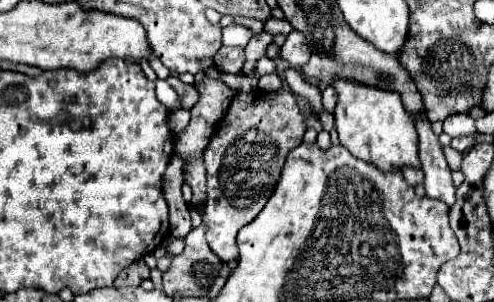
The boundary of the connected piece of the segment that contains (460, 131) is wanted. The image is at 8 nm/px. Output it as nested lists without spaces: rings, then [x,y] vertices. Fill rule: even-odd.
[[[452,114],[444,120],[444,132],[452,138],[472,136],[472,134],[476,134],[476,126],[474,126],[474,120],[470,118],[470,114]]]

